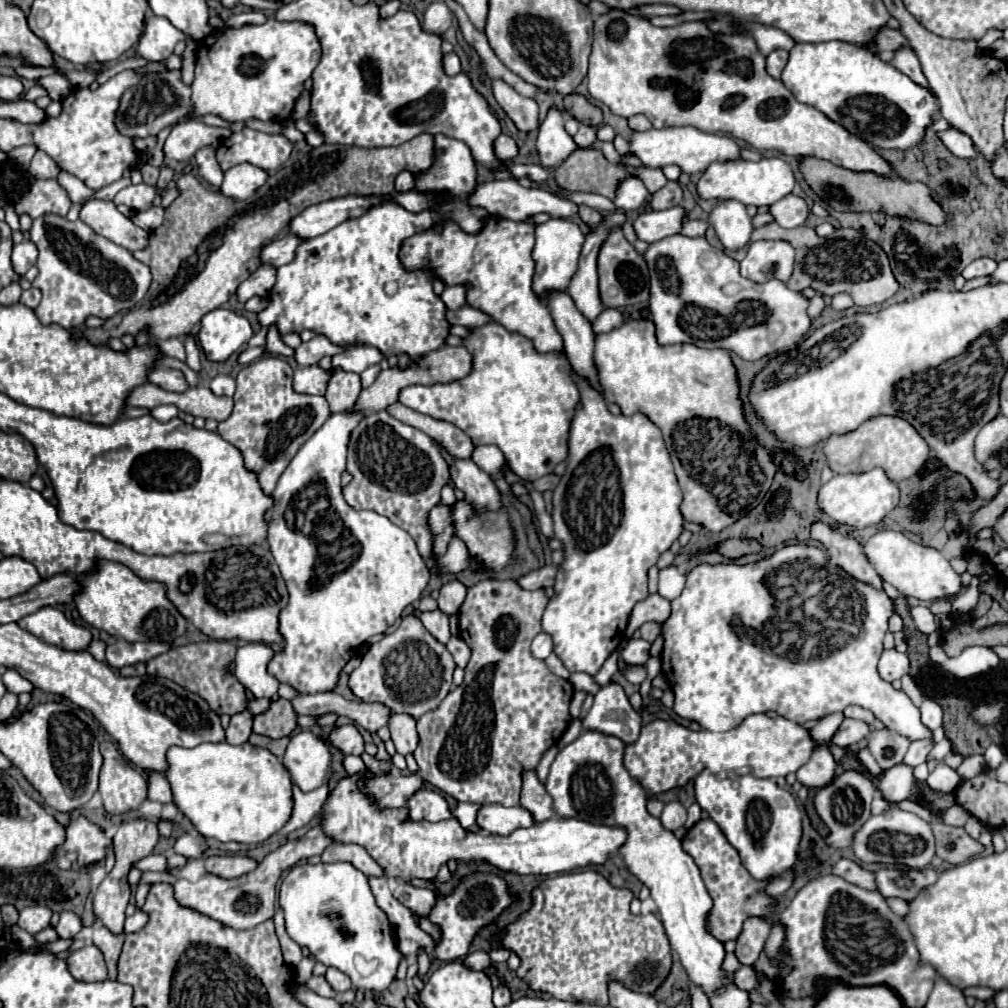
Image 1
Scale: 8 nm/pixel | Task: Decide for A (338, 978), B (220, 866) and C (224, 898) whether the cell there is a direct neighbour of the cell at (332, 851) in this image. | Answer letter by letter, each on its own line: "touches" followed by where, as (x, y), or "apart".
A: apart
B: apart
C: touches (325, 848)

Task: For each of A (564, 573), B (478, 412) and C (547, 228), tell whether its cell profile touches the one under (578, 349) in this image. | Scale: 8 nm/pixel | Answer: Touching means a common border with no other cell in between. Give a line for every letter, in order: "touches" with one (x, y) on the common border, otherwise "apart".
A: touches (586, 378)
B: touches (568, 361)
C: touches (553, 288)

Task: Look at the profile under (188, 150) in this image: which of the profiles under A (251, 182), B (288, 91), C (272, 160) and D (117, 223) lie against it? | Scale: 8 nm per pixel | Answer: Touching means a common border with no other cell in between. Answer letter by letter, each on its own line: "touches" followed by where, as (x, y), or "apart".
A: apart
B: touches (189, 120)
C: touches (223, 139)
D: apart

